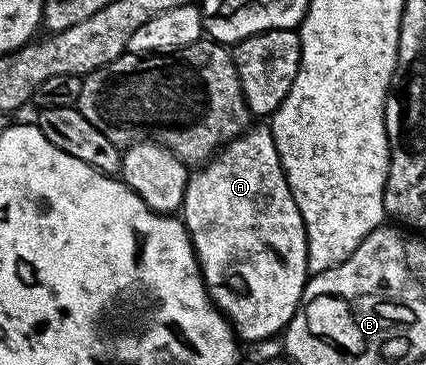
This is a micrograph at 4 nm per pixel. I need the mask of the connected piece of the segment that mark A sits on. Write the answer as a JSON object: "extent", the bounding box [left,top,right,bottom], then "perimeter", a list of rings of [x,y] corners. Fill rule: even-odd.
{"extent":[179,126,311,343],"perimeter":[[[250,126],[221,148],[208,163],[198,166],[187,181],[179,215],[189,230],[209,297],[232,322],[238,340],[258,343],[260,339],[280,336],[297,312],[311,272],[303,217],[283,173],[272,130],[268,126]]]}

